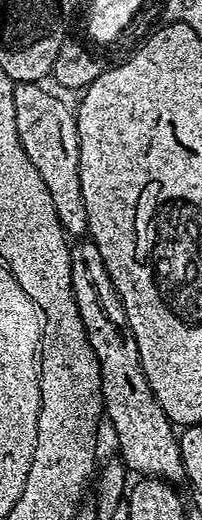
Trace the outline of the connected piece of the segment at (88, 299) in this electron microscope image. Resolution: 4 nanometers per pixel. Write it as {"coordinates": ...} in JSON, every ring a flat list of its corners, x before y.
{"coordinates":[[87,237,72,242,69,252,73,297,77,301,77,313,81,313,81,325,85,325,87,340,93,345,101,369,103,410,119,442,118,458,123,460,128,472,135,474,136,471,136,476,161,479,172,485,182,484,183,466,176,428,149,389,137,353,137,337,133,337,129,317,125,317,125,309,101,261,101,253,97,253,97,245]]}

